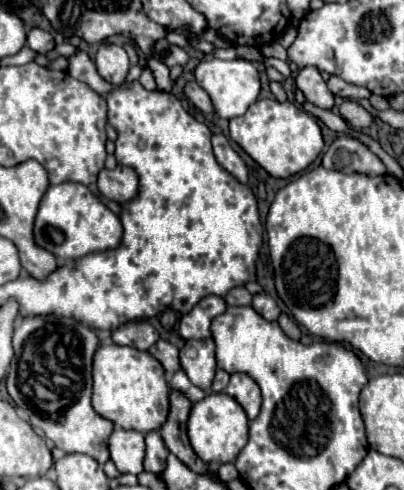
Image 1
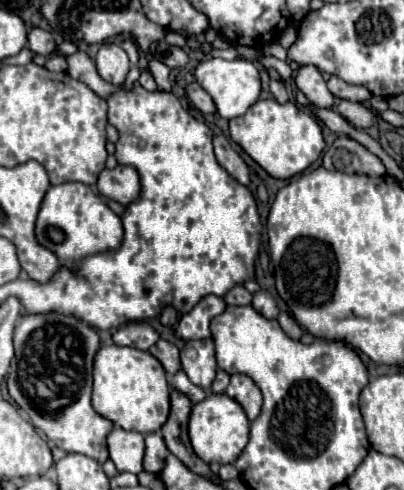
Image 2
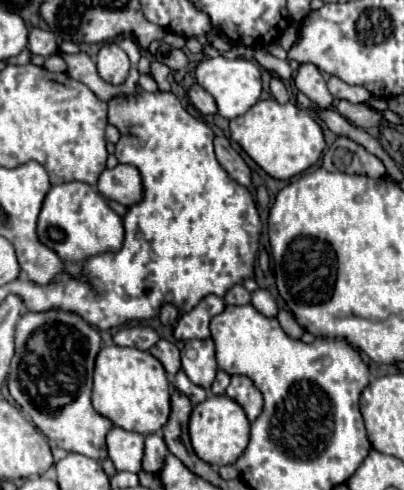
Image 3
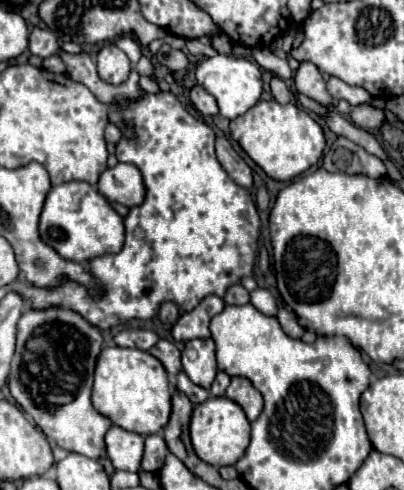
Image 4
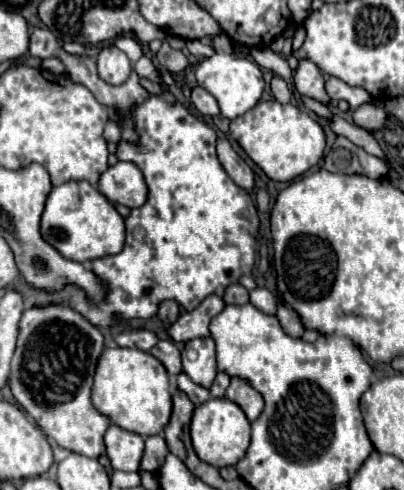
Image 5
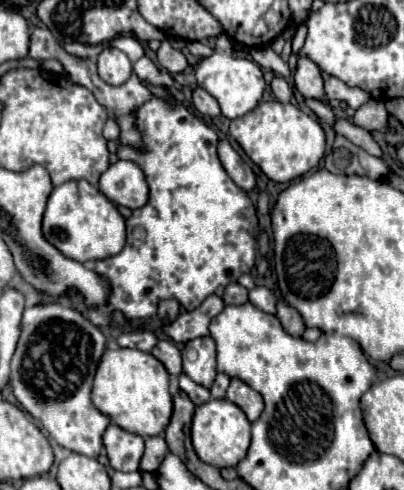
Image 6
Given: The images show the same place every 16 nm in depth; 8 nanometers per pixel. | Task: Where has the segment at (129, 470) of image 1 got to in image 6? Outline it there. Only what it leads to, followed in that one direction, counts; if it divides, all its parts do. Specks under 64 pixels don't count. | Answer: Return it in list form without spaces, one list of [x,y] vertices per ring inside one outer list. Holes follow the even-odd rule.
[[[110,424],[104,434],[104,446],[112,470],[136,472],[140,470],[140,458],[144,452],[144,438]]]

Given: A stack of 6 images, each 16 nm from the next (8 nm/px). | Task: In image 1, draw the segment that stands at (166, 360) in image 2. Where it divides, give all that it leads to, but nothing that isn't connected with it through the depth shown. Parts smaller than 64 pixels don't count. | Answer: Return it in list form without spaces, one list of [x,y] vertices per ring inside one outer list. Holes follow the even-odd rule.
[[[158,340],[148,352],[150,352],[150,354],[164,366],[164,370],[166,370],[166,378],[168,378],[168,380],[172,378],[172,374],[174,374],[176,370],[180,370],[178,348],[172,346],[170,342],[166,342],[166,340]]]

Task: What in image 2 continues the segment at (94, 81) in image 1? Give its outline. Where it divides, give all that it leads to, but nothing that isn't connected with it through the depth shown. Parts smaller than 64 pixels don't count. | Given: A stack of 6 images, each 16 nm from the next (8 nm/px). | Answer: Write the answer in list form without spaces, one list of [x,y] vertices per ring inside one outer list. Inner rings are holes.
[[[76,52],[66,58],[68,60],[68,74],[84,84],[88,84],[100,98],[108,98],[112,92],[116,92],[114,84],[108,84],[100,78],[96,72],[96,64],[90,60],[86,52]]]

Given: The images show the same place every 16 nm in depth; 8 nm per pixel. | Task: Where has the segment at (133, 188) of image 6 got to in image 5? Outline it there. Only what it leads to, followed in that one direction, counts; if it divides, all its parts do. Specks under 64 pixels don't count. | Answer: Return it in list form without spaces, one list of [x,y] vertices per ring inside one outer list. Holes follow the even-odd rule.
[[[118,162],[108,168],[98,182],[98,190],[110,200],[128,208],[138,208],[146,202],[146,184],[140,168],[132,162]]]

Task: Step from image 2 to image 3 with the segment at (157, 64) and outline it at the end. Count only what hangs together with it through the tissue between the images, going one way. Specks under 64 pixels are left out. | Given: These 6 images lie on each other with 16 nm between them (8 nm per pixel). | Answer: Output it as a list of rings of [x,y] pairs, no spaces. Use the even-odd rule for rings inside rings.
[[[153,61],[151,62],[151,72],[160,91],[168,92],[171,90],[171,85],[167,80],[167,76],[170,74],[171,70],[166,65],[158,61]]]

